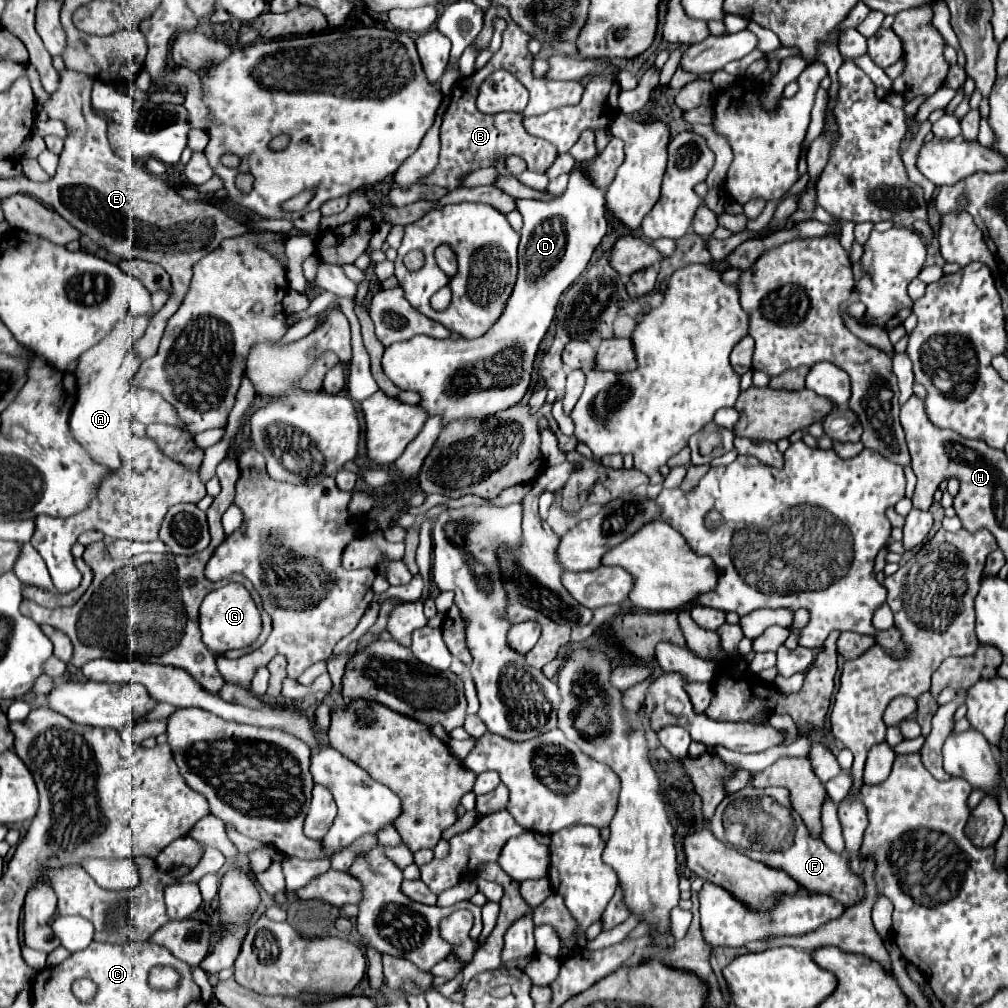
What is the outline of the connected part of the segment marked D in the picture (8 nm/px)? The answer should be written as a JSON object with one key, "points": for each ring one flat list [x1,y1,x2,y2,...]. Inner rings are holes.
{"points":[[579,169,571,171,571,183,559,199,555,201,517,199,517,209,523,215,523,229,521,229,521,243,519,243,519,271,517,271,515,291,511,291,511,299,507,299,499,321,495,321,491,329,479,339,459,337,457,341,453,341,453,339,433,339,427,335,417,335,409,341,395,343,385,349,385,355,383,355,385,375,399,389,411,389,419,393,421,397,419,407,423,407,429,417,435,417,435,415,441,417,443,425,455,419,493,417,521,403,531,383,531,371,533,371,539,343,553,321,559,297,585,271,593,251,597,249,603,235,607,233,605,191,595,187,591,179,585,177,583,171]]}

